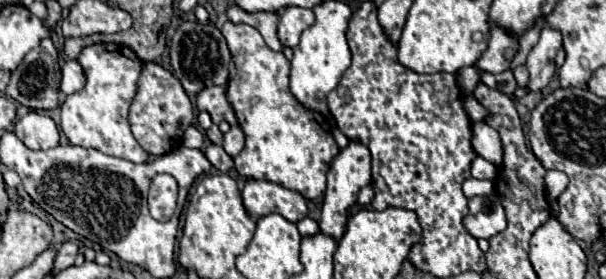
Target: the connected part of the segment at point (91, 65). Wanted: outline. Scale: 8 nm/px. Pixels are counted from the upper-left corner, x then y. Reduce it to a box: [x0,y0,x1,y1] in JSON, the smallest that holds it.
[61,44,149,162]

